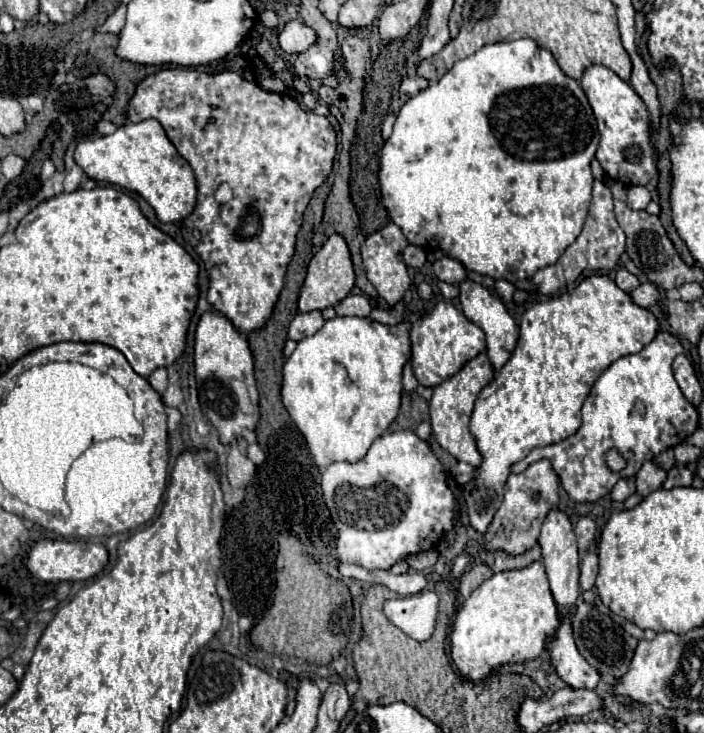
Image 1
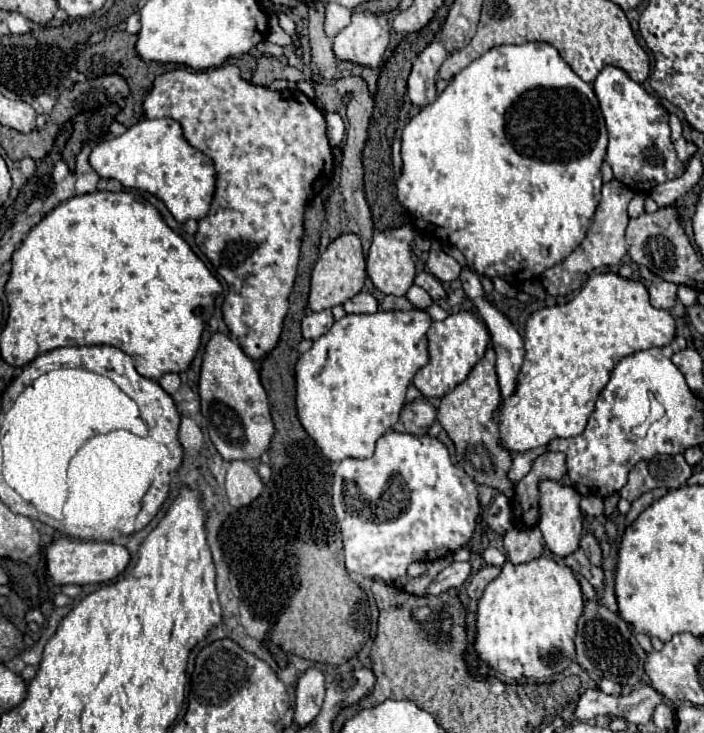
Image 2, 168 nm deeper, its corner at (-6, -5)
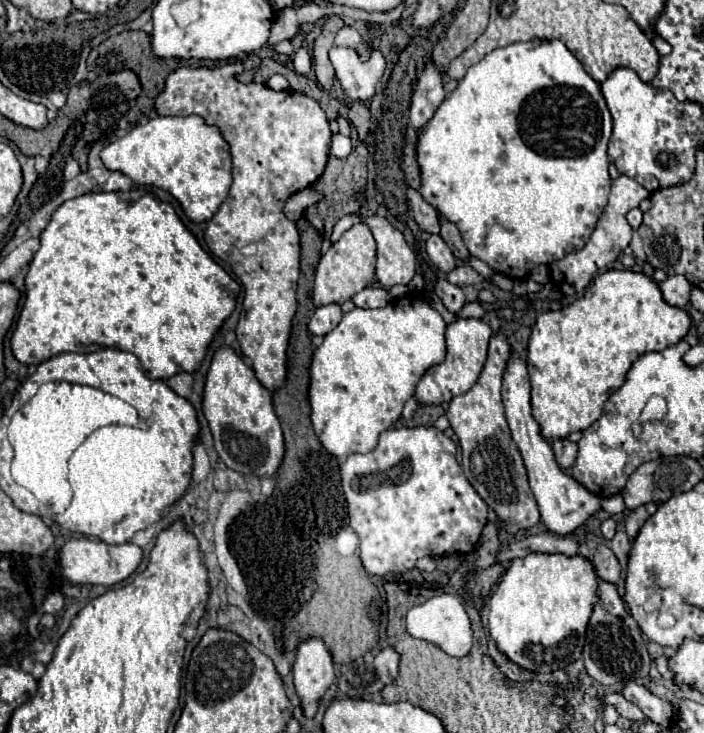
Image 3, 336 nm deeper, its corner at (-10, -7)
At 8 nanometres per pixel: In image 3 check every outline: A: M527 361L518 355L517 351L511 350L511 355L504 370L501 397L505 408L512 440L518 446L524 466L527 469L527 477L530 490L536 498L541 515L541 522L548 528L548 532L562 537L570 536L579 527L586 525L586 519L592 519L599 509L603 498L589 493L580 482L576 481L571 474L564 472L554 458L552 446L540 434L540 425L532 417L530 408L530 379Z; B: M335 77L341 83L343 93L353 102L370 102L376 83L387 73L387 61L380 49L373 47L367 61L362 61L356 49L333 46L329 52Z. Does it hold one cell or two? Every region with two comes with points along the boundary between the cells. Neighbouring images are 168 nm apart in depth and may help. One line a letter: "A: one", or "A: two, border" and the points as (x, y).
A: one
B: one

